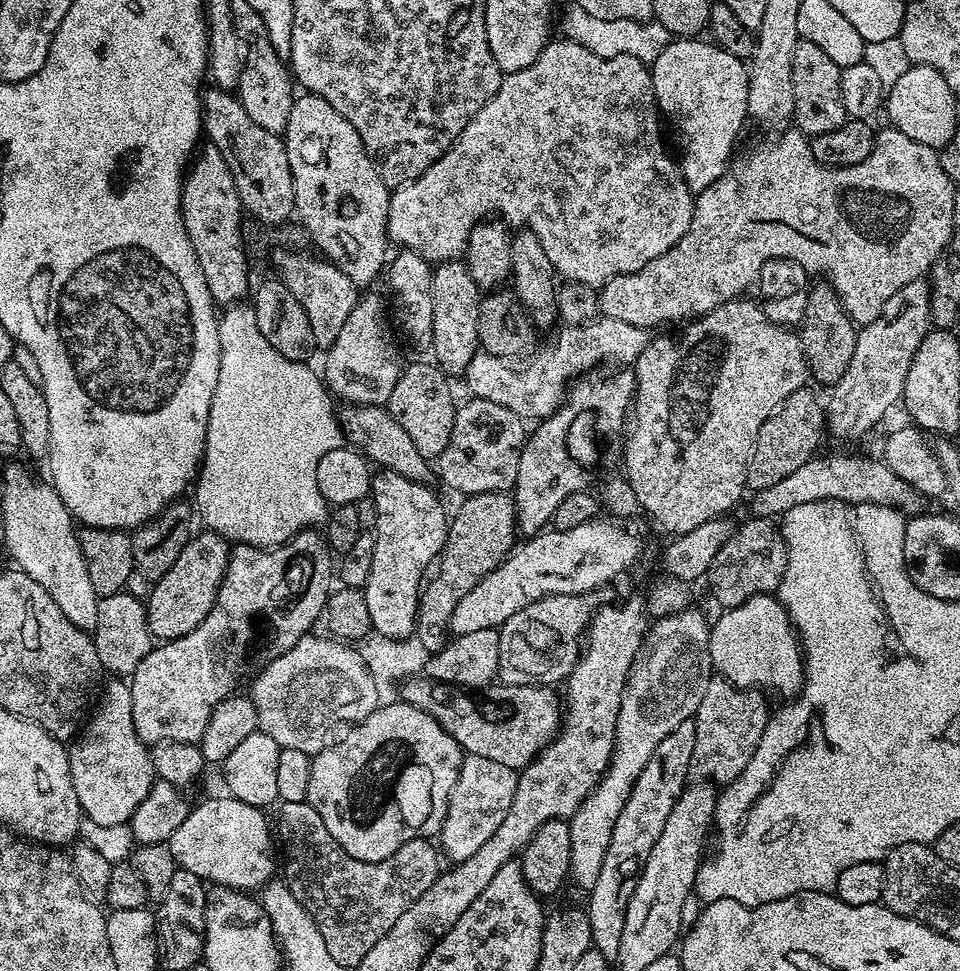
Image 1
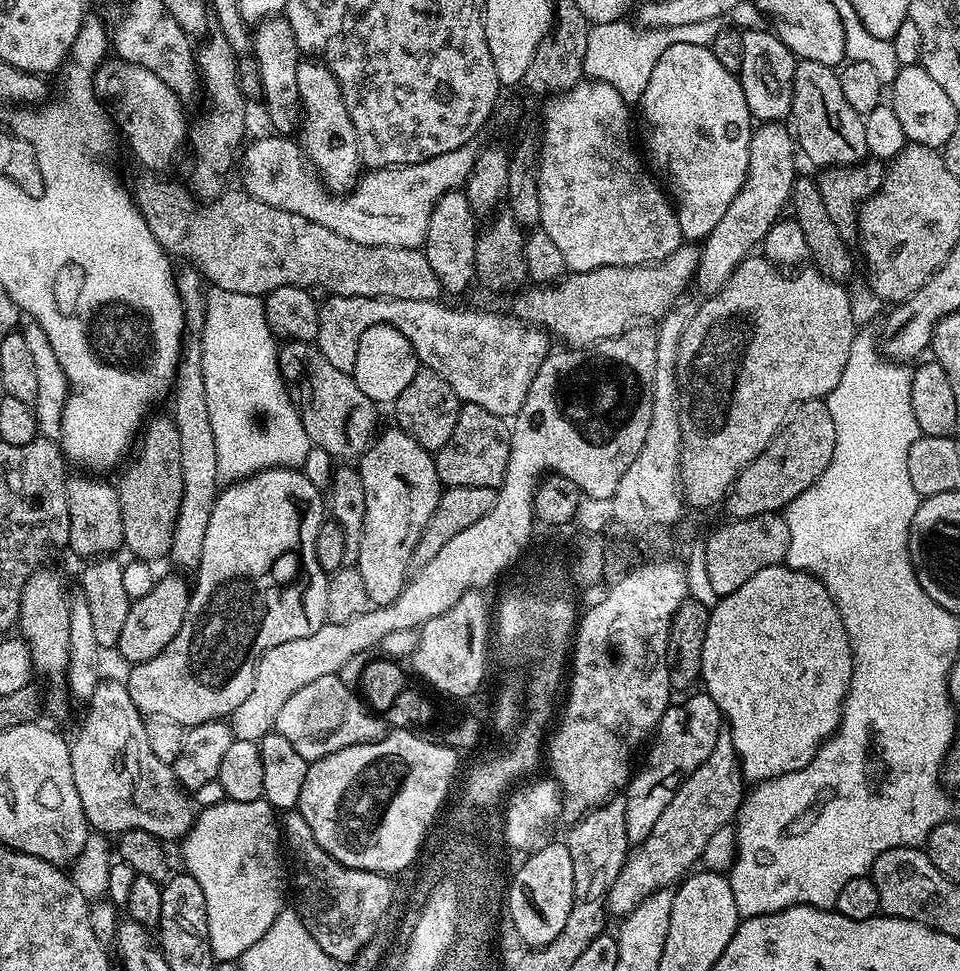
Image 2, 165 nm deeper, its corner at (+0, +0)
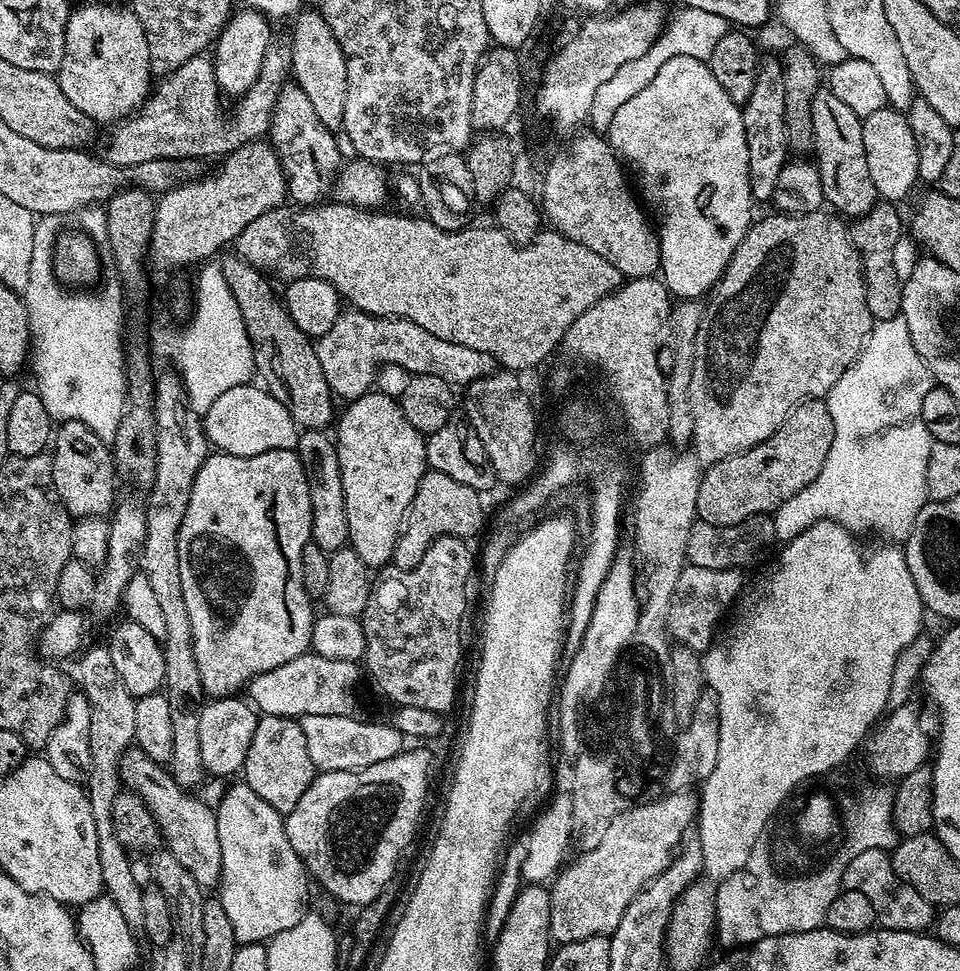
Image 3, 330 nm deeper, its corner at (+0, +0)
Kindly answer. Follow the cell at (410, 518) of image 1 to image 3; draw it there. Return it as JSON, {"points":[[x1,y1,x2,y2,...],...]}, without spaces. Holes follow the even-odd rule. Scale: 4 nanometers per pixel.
{"points":[[369,390,357,400,347,401,344,413,335,421,334,441,341,467,342,489,345,494,346,522,349,523,348,544,356,551,358,558,366,562,370,570,380,570,392,564,394,546,400,537,408,515,408,507,414,502,418,482,422,482,428,468,426,440,402,414,399,403,386,393]]}

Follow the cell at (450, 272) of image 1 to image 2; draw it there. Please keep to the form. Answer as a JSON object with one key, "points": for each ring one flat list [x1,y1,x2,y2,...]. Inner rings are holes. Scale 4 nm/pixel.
{"points":[[449,190,438,198,434,210,430,214,430,226,426,230,426,238,422,251,426,262,430,262,430,270,438,278,441,289,445,293,455,288,464,288,476,280,476,237,478,235,477,213,472,210,472,203,460,190]]}

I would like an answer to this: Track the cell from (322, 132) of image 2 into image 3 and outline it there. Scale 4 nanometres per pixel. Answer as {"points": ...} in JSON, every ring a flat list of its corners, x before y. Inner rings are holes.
{"points":[[300,10,291,21,292,33,292,71,294,83,310,98,314,111,321,119,323,126,336,130,344,123,346,110,346,58,342,54,342,46,338,46,338,38,334,38,334,30,326,22,326,18,315,10]]}

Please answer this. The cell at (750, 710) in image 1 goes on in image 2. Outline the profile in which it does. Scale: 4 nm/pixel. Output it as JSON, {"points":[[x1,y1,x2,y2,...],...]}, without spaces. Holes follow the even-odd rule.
{"points":[[721,734,710,758,706,758,694,774,684,780,682,786,675,791,669,805,662,810,661,817,654,824,647,838,629,849,622,869,612,883,606,901,607,911,616,918,623,918,635,910,650,893,661,891,675,885,684,875,693,869,692,865,705,850,710,840,728,823,730,824,738,813,744,799,742,786,743,776,740,774,739,760,734,750,731,735]]}

